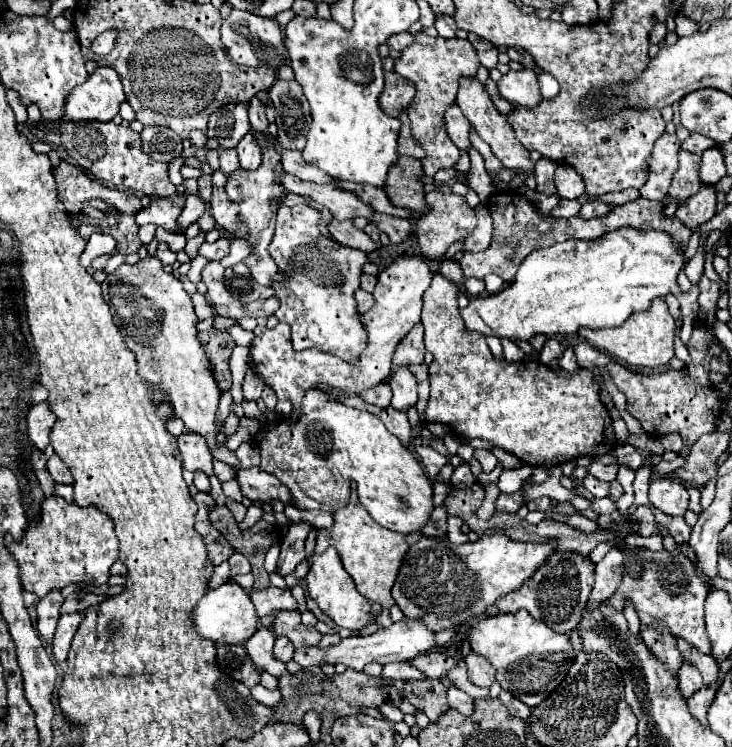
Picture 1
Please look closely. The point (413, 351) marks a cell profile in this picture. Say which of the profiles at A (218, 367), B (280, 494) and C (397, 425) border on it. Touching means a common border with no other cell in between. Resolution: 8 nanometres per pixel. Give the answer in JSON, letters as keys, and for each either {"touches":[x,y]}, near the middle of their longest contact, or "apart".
{"A":"apart","B":"apart","C":"apart"}

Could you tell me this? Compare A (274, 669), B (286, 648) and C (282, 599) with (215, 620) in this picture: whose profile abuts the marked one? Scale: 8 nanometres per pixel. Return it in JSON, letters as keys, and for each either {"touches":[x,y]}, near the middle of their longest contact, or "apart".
{"A":{"touches":[251,635]},"B":"apart","C":{"touches":[252,603]}}

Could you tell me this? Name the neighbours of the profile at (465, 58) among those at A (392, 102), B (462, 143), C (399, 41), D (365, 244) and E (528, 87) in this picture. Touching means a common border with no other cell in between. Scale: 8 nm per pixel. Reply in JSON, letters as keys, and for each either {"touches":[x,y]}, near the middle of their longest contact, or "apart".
{"A":{"touches":[413,86]},"B":{"touches":[446,128]},"C":{"touches":[411,45]},"D":"apart","E":"apart"}

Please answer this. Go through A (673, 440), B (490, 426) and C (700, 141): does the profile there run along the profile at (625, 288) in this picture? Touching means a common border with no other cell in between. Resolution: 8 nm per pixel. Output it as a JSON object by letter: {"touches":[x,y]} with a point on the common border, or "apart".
{"A":"apart","B":{"touches":[466,328]},"C":"apart"}

